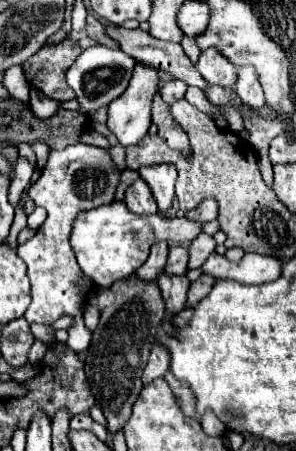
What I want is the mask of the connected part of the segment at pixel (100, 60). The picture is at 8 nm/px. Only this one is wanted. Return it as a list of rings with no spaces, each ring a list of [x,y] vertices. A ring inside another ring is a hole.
[[[92,46],[92,48],[84,50],[84,54],[66,72],[66,82],[76,92],[76,100],[80,104],[80,108],[78,108],[80,114],[90,118],[96,110],[108,106],[112,100],[122,96],[122,92],[128,86],[134,66],[136,66],[136,60],[128,54],[124,54],[122,50],[112,50],[112,48],[104,48],[104,46]],[[96,72],[104,72],[104,76],[100,76]]]

